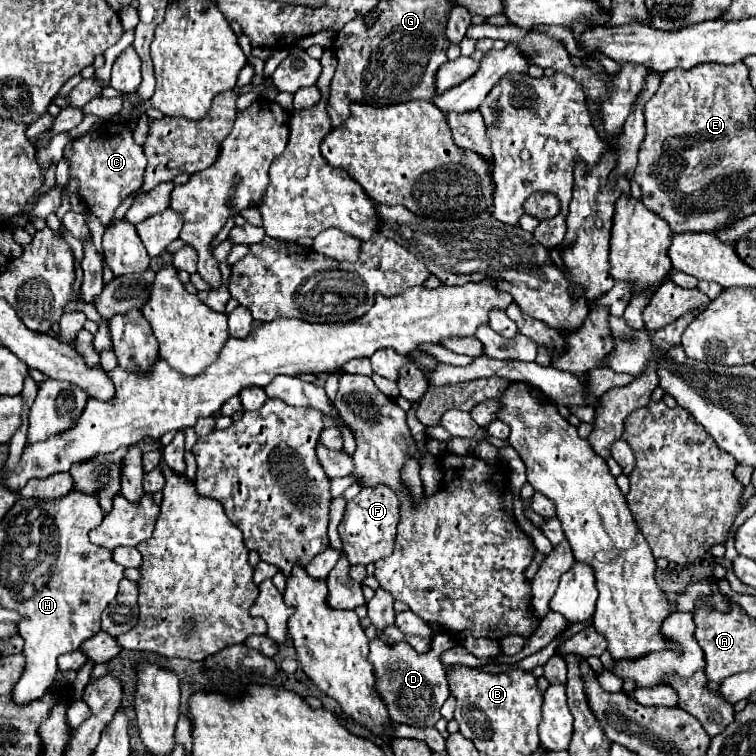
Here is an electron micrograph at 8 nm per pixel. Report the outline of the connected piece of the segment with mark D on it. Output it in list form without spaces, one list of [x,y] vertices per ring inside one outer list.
[[[382,638],[370,640],[368,660],[374,664],[374,672],[378,678],[378,694],[388,706],[394,722],[428,728],[440,720],[440,708],[450,696],[440,656],[442,650],[434,648],[428,654],[416,654],[416,650],[412,650],[406,642],[396,642],[390,646]]]

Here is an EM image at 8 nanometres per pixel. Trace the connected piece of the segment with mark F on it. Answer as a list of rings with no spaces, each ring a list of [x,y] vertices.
[[[384,484],[376,488],[362,488],[362,492],[348,502],[344,518],[338,526],[342,544],[344,544],[344,554],[348,556],[350,564],[366,566],[390,556],[394,550],[398,522],[400,522],[400,500],[396,492],[392,492]]]

